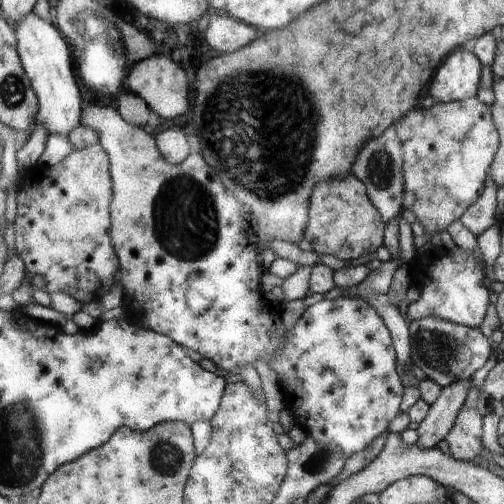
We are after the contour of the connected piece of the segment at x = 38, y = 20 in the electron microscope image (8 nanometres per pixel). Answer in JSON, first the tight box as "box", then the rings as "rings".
{"box":[9,10,83,136],"rings":[[[33,10],[20,17],[14,24],[12,22],[9,24],[16,35],[14,50],[20,57],[39,102],[35,124],[44,125],[48,134],[68,136],[75,127],[82,124],[83,112],[80,90],[72,74],[72,64],[64,38],[50,22],[36,15]]]}

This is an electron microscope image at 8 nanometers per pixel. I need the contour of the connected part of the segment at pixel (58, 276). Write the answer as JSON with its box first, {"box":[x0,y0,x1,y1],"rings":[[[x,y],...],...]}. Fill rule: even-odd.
{"box":[16,142,118,304],"rings":[[[99,142],[82,150],[73,150],[57,165],[36,163],[24,174],[18,186],[16,209],[16,246],[27,269],[27,279],[32,286],[35,276],[42,276],[49,294],[65,292],[82,304],[94,302],[110,291],[118,278],[118,257],[110,242],[110,205],[113,182],[109,169],[109,156]]]}

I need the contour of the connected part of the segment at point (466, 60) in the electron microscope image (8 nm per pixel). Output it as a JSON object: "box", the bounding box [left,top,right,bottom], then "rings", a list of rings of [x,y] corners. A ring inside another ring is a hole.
{"box":[428,49,483,103],"rings":[[[456,49],[429,84],[428,94],[436,103],[461,101],[478,95],[483,64],[472,52]]]}

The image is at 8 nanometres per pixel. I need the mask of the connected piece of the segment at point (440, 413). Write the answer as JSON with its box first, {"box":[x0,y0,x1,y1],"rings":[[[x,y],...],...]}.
{"box":[418,379,472,449],"rings":[[[472,379],[456,381],[442,389],[440,396],[429,405],[428,414],[419,422],[418,444],[425,449],[437,446],[452,430],[468,394]]]}

